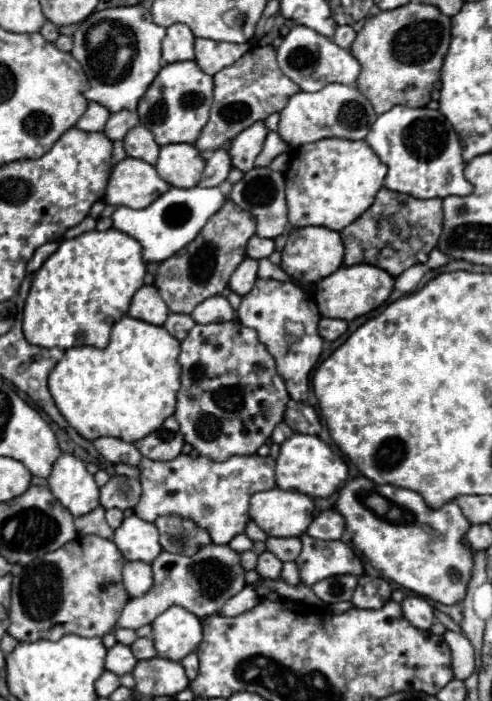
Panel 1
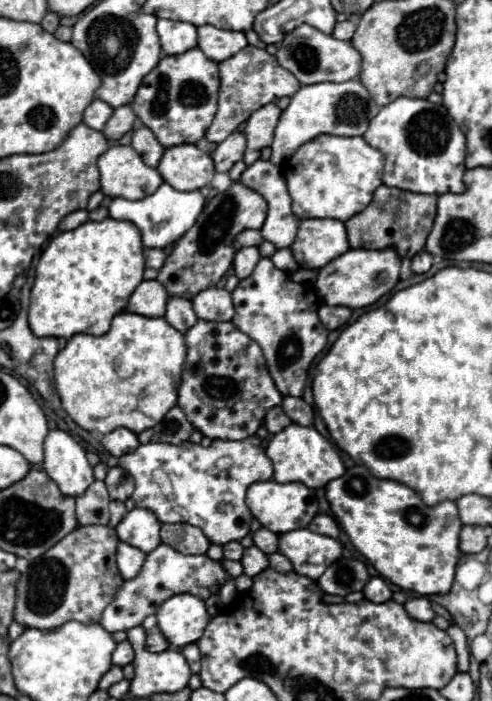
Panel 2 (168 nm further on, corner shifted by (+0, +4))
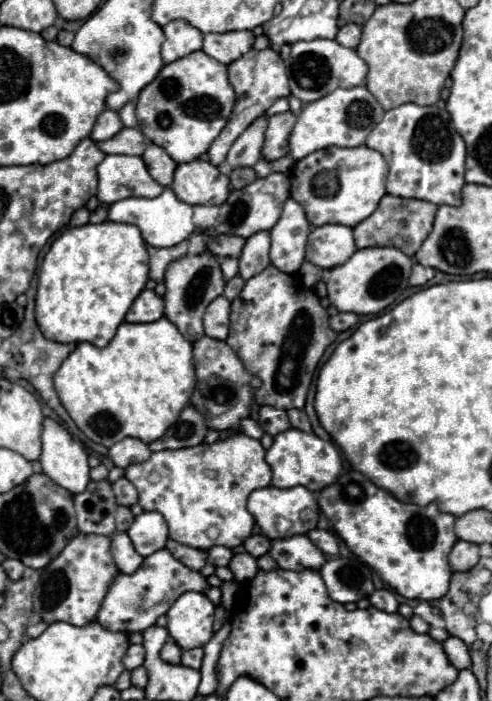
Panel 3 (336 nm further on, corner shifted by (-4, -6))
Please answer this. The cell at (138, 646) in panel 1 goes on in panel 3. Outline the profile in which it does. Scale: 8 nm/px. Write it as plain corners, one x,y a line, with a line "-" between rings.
173,640
165,642
165,646
161,648
161,660
169,662
169,664
179,664
181,662
181,648

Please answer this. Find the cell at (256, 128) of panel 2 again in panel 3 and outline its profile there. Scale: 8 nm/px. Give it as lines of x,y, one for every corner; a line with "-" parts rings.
285,112
285,114
275,114
267,120
267,130
265,130
265,144
261,148
261,158
267,162
273,162
277,158
283,158
289,148
287,148
287,136
293,130
295,124
295,114

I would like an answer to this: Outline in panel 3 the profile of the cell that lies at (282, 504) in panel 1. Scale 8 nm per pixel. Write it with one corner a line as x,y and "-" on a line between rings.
267,486
267,488
255,490
249,496
247,510
253,514
255,522
261,526
263,534
271,540
307,534
309,530
313,530
317,526
317,518
319,518
319,504
315,500
315,494
303,486
295,486
295,488
287,488
287,490

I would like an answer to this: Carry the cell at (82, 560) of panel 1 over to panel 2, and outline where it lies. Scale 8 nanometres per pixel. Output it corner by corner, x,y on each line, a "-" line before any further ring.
77,526
41,558
33,560
29,572
17,582
15,622
25,628
43,630
51,630
69,620
83,624
99,622
107,602
111,602
119,582
123,582
115,564
117,544
117,532
109,526

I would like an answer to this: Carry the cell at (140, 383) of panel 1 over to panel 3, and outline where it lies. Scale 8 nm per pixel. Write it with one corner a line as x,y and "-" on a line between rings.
165,316
149,324
123,322
105,348
77,344
55,372
55,390
77,428
107,448
127,436
147,444
159,440
189,404
193,388
193,344

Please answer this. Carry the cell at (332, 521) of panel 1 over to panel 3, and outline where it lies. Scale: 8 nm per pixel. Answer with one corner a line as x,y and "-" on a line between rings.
315,528
315,530
311,530
307,536
309,536
311,542
313,542
315,546
319,546
327,556
335,556
335,554
339,552
337,538
335,538
335,534
333,534
331,530
319,530
319,528

